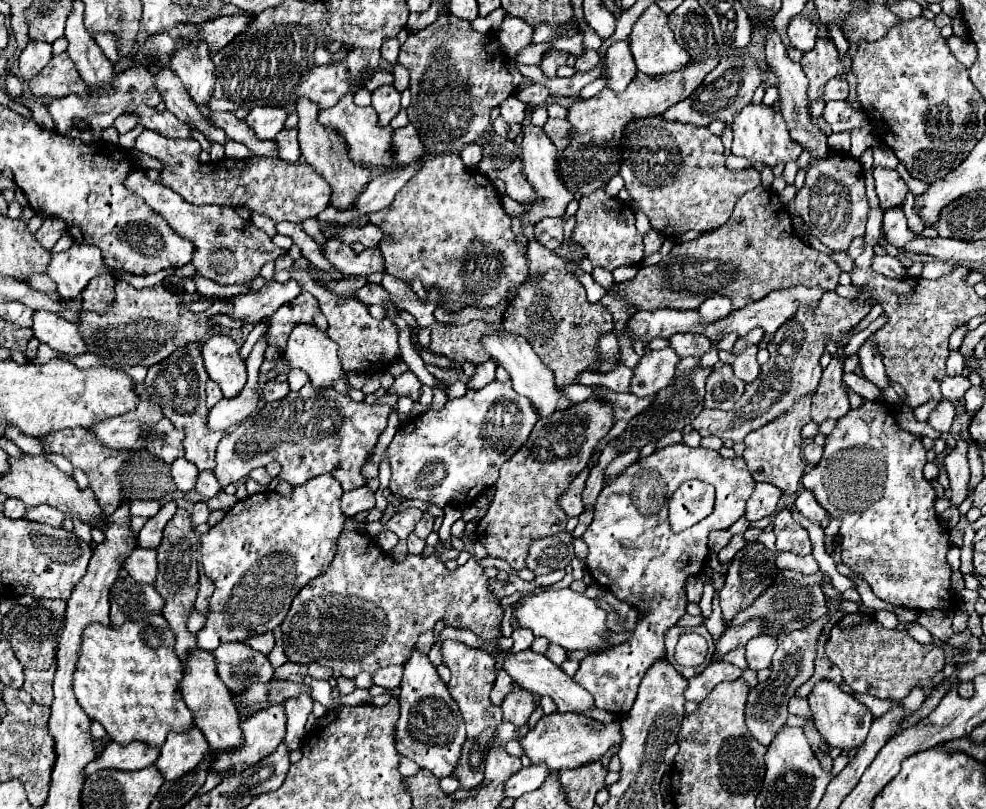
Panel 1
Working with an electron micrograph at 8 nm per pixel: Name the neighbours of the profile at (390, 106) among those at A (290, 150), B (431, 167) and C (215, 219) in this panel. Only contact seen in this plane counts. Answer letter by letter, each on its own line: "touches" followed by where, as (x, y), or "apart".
A: apart
B: apart
C: apart

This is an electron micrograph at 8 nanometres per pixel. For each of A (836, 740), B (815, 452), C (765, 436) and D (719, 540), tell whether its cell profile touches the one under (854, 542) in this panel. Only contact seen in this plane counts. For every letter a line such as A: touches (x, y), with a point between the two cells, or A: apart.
A: apart
B: touches (819, 460)
C: touches (802, 477)
D: apart

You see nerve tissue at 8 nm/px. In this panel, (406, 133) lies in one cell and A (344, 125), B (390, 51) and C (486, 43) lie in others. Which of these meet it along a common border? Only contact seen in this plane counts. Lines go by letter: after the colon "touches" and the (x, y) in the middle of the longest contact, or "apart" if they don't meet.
A: touches (393, 147)
B: apart
C: touches (419, 136)

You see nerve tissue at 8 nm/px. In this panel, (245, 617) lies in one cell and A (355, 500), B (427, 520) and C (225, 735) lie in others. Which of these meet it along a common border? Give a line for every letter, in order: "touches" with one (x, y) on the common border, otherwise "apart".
A: touches (340, 506)
B: apart
C: touches (204, 649)

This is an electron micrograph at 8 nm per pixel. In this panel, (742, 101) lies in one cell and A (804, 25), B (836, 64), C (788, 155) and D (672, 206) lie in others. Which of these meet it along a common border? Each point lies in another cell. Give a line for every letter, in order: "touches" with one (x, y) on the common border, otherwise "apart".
A: apart
B: apart
C: touches (740, 112)
D: touches (684, 122)

